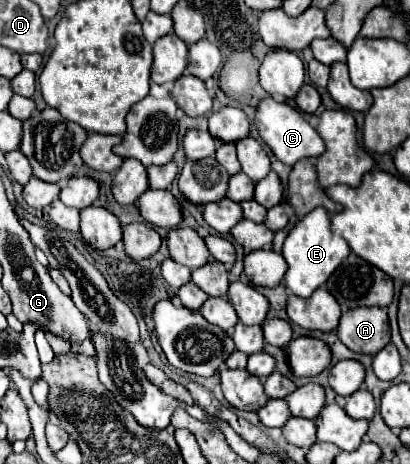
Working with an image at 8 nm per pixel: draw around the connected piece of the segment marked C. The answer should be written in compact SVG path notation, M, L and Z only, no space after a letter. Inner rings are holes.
M265 97L259 101L257 111L255 111L255 127L261 135L261 139L267 143L267 147L275 153L275 157L279 161L283 161L285 165L295 165L299 159L305 157L317 157L319 153L325 151L325 143L323 139L317 135L317 131L301 117L301 113L287 105L287 103L279 103L273 97Z

